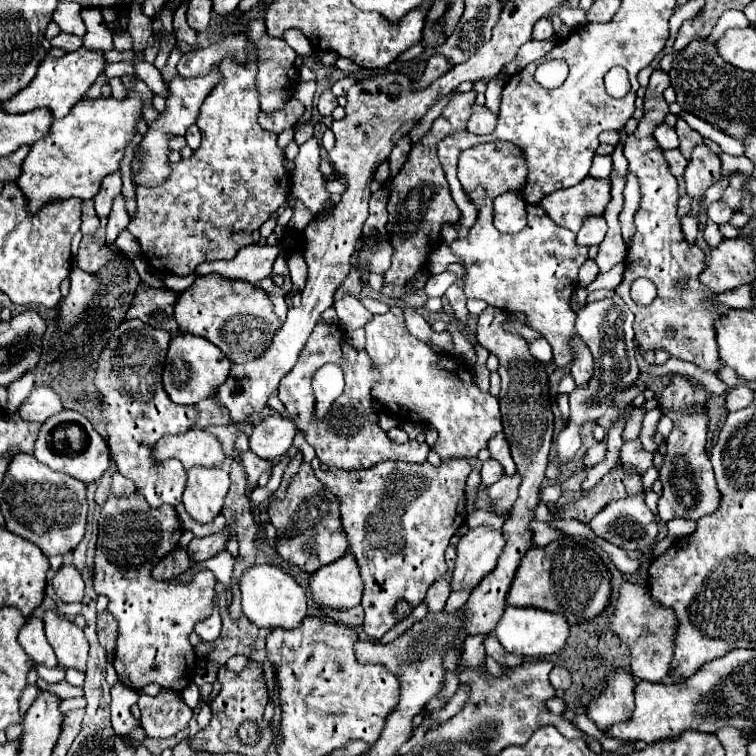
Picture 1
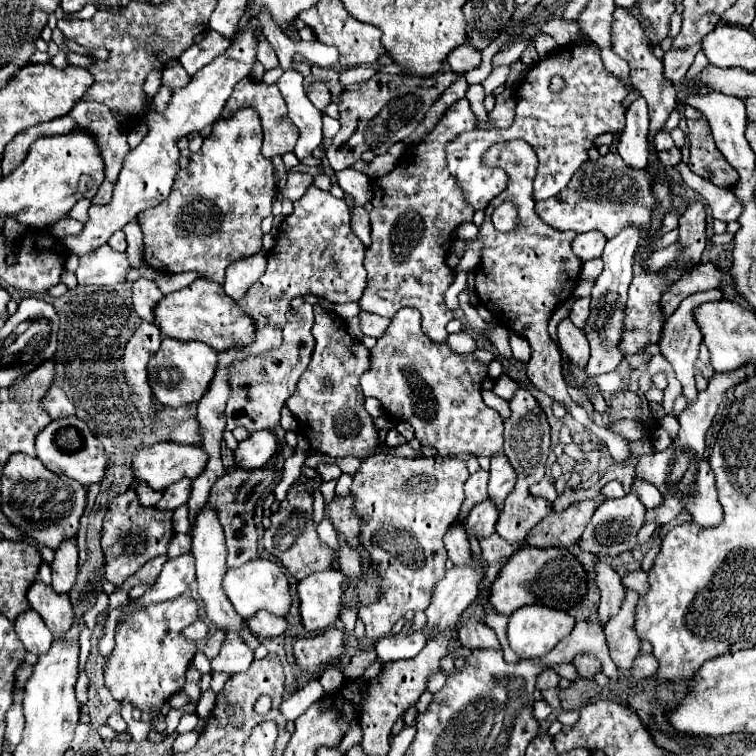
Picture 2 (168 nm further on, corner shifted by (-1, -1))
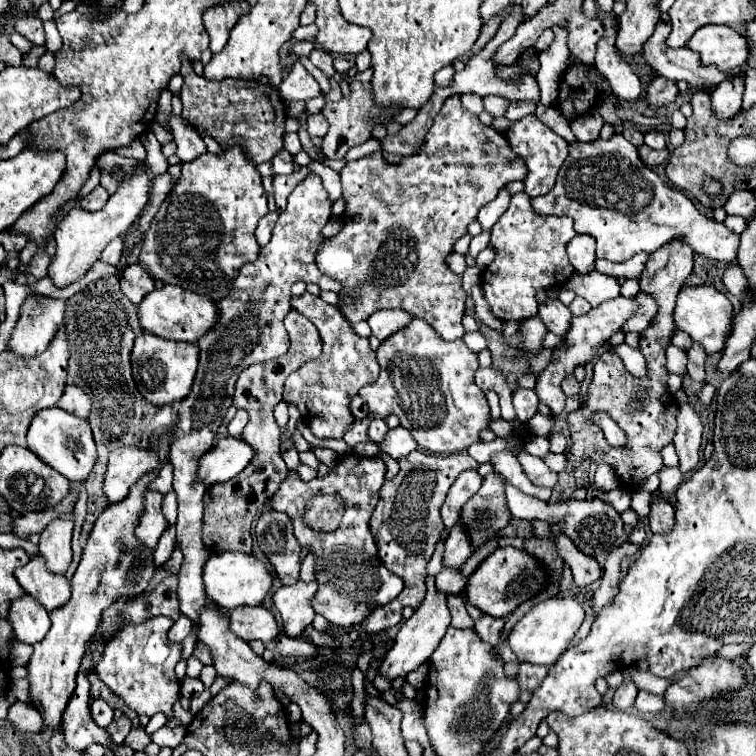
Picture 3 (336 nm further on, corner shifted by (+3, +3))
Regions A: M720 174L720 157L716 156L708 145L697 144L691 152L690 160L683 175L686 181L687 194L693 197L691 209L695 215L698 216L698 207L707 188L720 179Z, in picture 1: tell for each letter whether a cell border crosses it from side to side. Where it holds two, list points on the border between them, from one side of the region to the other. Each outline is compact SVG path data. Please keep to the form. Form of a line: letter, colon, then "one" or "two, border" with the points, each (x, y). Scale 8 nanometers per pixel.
A: one

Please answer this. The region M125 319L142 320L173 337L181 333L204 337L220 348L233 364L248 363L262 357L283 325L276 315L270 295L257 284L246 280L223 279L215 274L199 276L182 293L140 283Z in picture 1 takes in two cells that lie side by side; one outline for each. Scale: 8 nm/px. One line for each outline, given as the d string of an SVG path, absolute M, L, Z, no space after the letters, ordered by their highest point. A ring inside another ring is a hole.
M215 274L199 276L190 288L179 293L174 312L181 333L204 337L220 348L233 364L248 363L262 357L283 325L270 295L257 284L223 279Z
M140 283L125 319L139 319L152 328L165 330L173 337L178 336L181 331L174 317L178 296L179 291L166 287L151 288L145 283Z

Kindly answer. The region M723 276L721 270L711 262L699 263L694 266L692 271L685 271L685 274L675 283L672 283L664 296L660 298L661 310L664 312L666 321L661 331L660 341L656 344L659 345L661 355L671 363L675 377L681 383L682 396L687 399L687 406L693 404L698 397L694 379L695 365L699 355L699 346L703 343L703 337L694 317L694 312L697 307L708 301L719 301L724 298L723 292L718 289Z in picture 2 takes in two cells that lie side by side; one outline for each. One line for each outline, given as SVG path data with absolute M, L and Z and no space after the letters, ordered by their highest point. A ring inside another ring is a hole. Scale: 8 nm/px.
M711 262L699 263L692 271L685 271L685 274L672 283L664 296L660 298L664 319L669 319L670 314L674 313L681 301L690 294L718 288L723 276L721 270Z
M718 288L709 289L705 292L692 293L681 301L680 305L674 313L670 314L669 319L666 319L664 328L661 331L660 341L656 343L659 345L661 355L671 363L675 377L679 380L682 387L682 396L685 397L687 406L693 404L697 400L698 390L695 387L695 372L696 361L699 355L700 345L703 343L701 331L697 325L697 320L694 317L694 312L697 307L708 301L719 301L723 299L723 292Z

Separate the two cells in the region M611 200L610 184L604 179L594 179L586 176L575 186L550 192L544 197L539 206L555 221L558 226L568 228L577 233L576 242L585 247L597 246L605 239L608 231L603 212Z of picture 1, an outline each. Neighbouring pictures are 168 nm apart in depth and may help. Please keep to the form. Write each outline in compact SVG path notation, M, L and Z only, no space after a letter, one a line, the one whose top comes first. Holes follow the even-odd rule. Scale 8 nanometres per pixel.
M586 176L575 186L550 192L539 206L558 226L578 233L583 220L590 215L603 215L610 200L610 184L604 179Z
M604 215L587 216L577 233L576 242L585 247L597 246L603 242L607 231L608 226Z

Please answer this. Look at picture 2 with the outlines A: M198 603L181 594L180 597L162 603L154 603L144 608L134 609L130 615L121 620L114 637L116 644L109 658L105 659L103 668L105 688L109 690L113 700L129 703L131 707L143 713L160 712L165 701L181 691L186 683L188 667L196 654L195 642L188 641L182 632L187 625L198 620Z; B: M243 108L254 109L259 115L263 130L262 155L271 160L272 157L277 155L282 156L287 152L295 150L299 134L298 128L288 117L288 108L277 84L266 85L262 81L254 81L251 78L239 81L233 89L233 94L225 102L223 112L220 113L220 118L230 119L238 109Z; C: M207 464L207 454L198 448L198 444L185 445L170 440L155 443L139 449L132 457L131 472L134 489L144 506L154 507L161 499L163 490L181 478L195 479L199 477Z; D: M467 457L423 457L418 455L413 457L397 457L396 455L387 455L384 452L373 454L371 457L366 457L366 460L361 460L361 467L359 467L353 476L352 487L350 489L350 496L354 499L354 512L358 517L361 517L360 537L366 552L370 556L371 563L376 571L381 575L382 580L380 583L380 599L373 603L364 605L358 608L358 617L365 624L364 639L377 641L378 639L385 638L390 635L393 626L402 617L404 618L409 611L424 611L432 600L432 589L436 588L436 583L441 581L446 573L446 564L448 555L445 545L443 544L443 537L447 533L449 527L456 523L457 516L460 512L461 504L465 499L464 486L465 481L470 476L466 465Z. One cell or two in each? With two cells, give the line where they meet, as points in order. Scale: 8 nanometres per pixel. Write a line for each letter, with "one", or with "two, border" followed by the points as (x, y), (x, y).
A: one
B: one
C: two, border (133, 483), (143, 481), (150, 488), (162, 491)
D: one

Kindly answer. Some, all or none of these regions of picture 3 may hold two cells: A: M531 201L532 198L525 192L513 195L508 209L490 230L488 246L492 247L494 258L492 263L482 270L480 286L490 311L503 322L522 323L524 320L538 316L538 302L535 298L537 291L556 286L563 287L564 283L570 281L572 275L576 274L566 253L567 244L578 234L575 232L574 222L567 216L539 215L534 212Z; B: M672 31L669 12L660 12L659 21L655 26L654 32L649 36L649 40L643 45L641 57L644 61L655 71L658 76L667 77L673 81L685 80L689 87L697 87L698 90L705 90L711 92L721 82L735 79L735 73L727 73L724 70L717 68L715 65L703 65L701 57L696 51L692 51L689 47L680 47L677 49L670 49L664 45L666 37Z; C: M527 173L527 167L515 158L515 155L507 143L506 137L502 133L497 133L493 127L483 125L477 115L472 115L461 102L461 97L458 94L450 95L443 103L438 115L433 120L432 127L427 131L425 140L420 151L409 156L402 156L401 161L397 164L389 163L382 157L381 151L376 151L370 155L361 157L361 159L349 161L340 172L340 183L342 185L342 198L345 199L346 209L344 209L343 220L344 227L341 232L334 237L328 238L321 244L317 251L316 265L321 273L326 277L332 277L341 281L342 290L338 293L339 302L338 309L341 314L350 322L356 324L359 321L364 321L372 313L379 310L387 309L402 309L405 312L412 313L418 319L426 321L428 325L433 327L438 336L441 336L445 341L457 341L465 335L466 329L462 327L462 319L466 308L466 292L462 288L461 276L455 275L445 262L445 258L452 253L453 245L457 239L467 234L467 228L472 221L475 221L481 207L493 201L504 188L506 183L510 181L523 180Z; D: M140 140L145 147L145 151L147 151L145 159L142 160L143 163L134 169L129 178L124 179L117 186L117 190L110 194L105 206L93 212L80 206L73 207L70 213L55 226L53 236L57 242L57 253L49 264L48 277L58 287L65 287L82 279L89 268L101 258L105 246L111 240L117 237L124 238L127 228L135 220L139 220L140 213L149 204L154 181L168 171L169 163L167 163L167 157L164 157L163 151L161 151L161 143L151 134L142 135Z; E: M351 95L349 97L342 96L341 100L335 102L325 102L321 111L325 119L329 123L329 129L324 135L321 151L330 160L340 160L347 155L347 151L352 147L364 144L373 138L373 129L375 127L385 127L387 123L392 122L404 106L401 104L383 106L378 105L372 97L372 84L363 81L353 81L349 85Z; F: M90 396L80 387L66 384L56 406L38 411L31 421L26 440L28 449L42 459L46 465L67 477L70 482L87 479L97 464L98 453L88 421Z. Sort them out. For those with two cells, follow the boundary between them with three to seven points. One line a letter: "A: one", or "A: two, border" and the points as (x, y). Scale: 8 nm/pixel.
A: one
B: one
C: one
D: one
E: one
F: two, border (55, 406), (80, 416), (85, 420)

